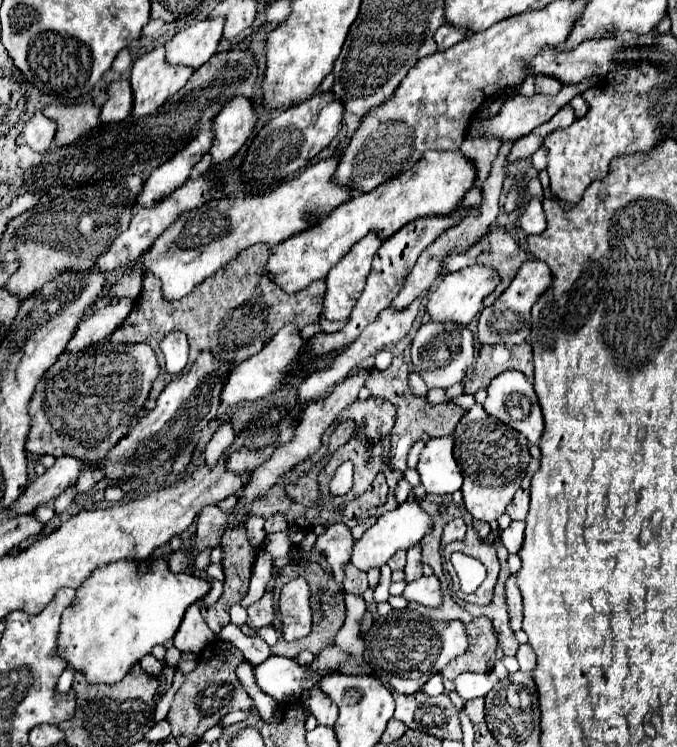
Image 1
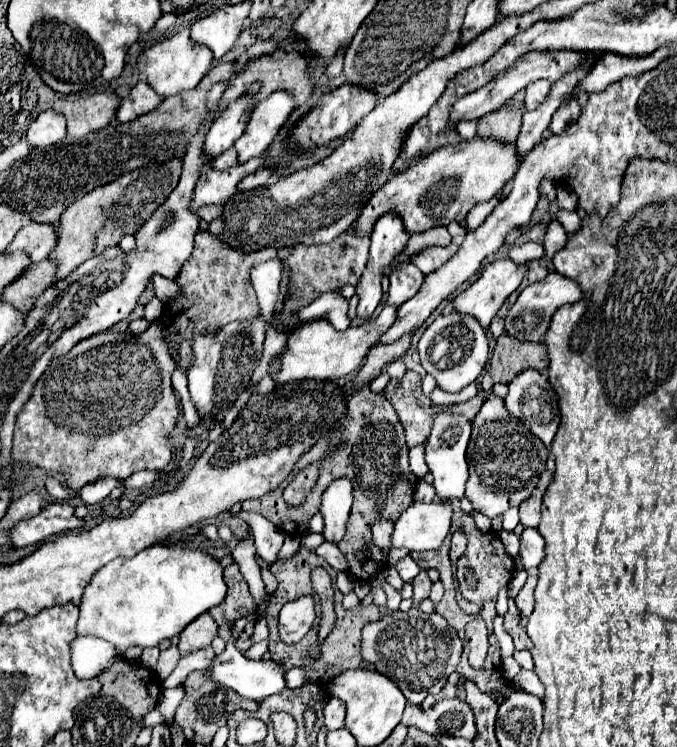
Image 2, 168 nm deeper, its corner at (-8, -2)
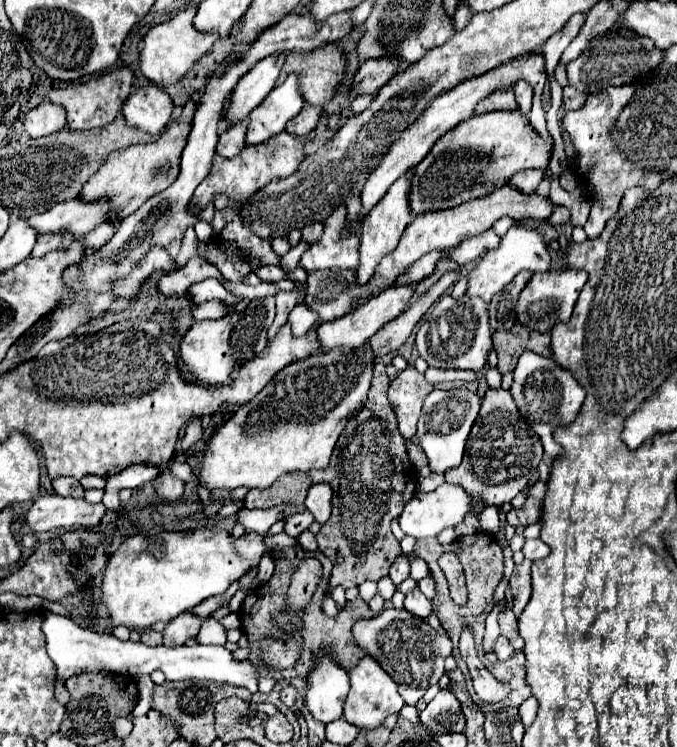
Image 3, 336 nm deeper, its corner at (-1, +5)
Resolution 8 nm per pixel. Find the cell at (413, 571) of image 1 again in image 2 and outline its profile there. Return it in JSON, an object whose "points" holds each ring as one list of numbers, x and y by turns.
{"points":[[422,570,422,572,414,578,412,586,414,586,414,598,412,598,414,604,420,602,420,600,424,600,424,598,428,598,428,594,430,594,430,586,432,586,432,580,428,578,428,572]]}

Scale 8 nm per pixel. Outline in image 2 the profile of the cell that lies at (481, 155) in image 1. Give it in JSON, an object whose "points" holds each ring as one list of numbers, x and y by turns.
{"points":[[518,92,514,96,512,108,500,108,484,116,478,124,478,138,496,138,500,142,512,144,520,130,522,104,524,104,524,92]]}

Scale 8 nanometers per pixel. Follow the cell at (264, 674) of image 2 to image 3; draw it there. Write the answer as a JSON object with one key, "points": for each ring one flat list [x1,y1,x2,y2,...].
{"points":[[45,611,43,625,47,637,47,655,53,659,57,667,57,679,67,681,69,677,85,671,113,671,119,675,139,675,139,673,153,673,155,669,163,671,167,681,179,679,207,679,217,683,233,683,237,687,245,687,251,693,257,693,257,679,259,667,251,665,249,661,235,661,231,651,221,645,195,645,195,647,149,647,145,643,135,641,121,641,113,635,103,635,87,627,79,627,69,617]]}

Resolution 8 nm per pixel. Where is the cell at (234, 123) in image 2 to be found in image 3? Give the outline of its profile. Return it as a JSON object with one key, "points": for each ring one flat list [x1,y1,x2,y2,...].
{"points":[[273,53,261,59,247,75,243,75,235,87,231,103,227,107,227,123,235,125,249,115,275,87,275,81,285,63,285,53]]}

